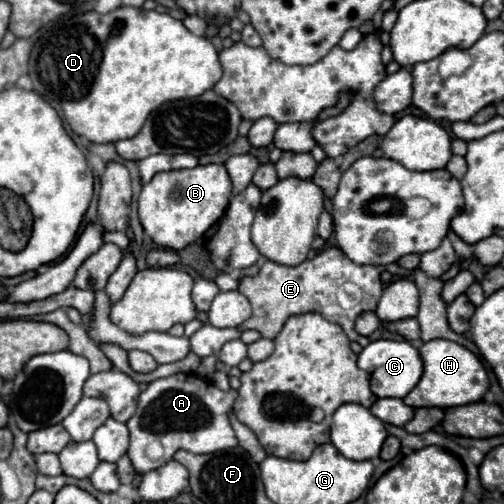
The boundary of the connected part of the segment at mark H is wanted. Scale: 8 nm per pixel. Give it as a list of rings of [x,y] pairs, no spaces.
[[[430,340],[420,346],[420,356],[424,362],[424,374],[420,382],[404,398],[406,406],[412,408],[434,406],[446,410],[446,408],[480,402],[484,398],[488,390],[488,374],[482,362],[468,348],[450,340]]]

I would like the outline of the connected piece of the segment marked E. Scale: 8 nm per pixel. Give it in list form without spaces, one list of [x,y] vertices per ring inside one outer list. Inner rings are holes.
[[[332,246],[326,250],[320,250],[316,254],[316,258],[312,260],[304,260],[298,266],[280,266],[274,262],[266,262],[260,272],[252,278],[242,278],[238,292],[244,294],[250,304],[252,304],[252,316],[238,326],[240,332],[244,330],[256,330],[262,334],[262,338],[274,340],[276,334],[282,330],[284,322],[294,316],[294,314],[306,314],[306,312],[316,312],[322,314],[326,320],[340,324],[342,330],[346,332],[346,336],[352,342],[358,342],[360,346],[366,346],[370,340],[366,336],[356,334],[354,330],[354,320],[358,318],[358,314],[368,312],[368,310],[376,310],[376,304],[382,296],[382,282],[380,282],[380,274],[388,270],[395,276],[410,276],[414,272],[404,270],[398,264],[388,264],[388,266],[358,266],[352,264],[352,260],[348,260],[344,256],[344,252],[340,252],[340,248]],[[344,282],[354,282],[362,288],[364,298],[360,302],[360,306],[354,306],[352,310],[340,310],[338,302],[336,302],[336,290],[344,284]]]

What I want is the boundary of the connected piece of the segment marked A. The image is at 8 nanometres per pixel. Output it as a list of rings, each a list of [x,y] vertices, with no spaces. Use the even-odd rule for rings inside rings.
[[[186,374],[150,382],[138,398],[136,414],[126,424],[130,430],[128,458],[132,460],[136,472],[144,474],[164,466],[176,454],[176,450],[212,454],[234,448],[238,440],[228,422],[228,410],[232,408],[234,398],[234,390],[222,392],[212,382],[206,384],[202,378]]]

